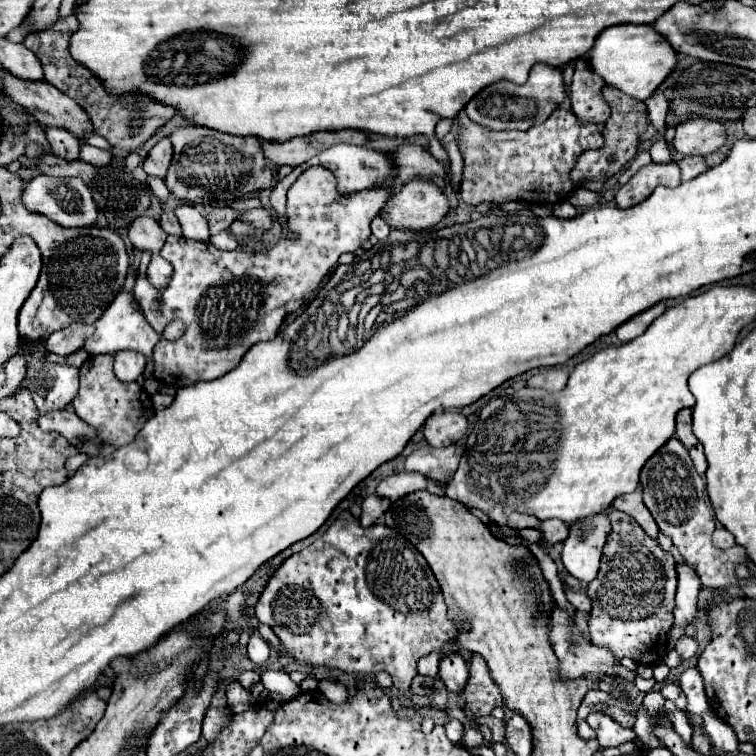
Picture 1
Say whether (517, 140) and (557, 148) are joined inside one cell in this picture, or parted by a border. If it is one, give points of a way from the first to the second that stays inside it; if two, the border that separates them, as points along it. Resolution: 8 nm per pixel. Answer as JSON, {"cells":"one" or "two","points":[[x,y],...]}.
{"cells":"one","points":[[545,150],[555,147]]}

